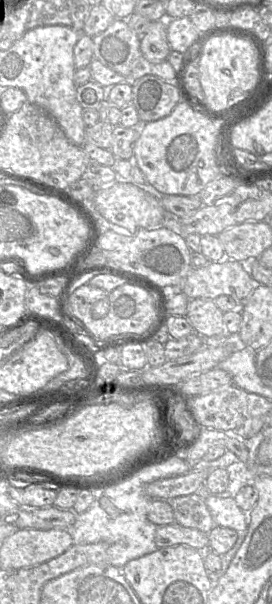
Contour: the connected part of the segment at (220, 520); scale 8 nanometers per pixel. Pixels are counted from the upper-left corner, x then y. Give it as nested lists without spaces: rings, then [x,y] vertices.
[[[211,494],[204,499],[214,521],[214,526],[228,527],[237,532],[233,547],[221,556],[221,572],[225,572],[244,541],[248,530],[248,513],[239,508],[233,497]]]

